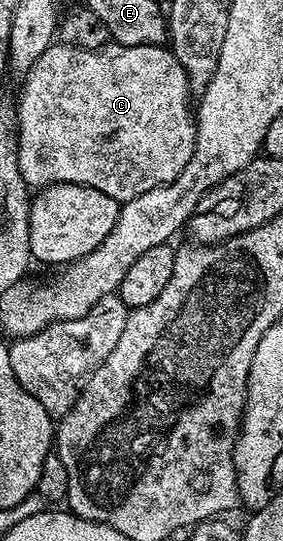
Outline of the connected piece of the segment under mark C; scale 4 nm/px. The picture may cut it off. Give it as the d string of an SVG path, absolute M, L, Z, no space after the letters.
M54 45L35 61L35 65L24 76L25 85L21 89L21 97L17 102L17 160L19 161L19 173L23 173L23 181L31 189L50 187L56 183L74 183L75 185L87 185L91 189L99 189L99 193L107 193L107 197L116 199L118 204L131 201L139 197L139 193L147 193L147 189L155 189L175 181L179 173L183 173L183 165L191 161L191 153L195 149L195 137L197 136L197 124L191 114L189 98L191 92L187 73L183 65L173 56L168 46L162 45L106 45L99 51L84 51L82 47L68 45Z

